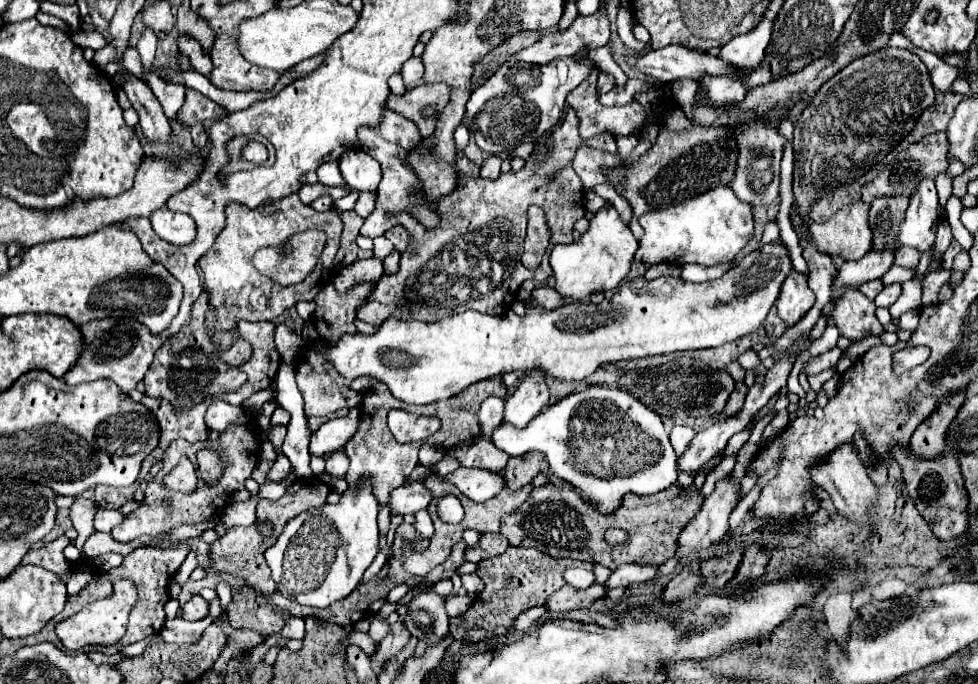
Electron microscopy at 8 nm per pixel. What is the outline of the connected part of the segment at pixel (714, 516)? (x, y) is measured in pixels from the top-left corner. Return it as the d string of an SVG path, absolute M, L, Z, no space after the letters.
M729 478L717 482L715 492L703 502L693 522L679 534L675 552L679 560L693 556L697 550L709 550L725 536L729 528L729 512L737 502L737 492L739 484L733 484Z

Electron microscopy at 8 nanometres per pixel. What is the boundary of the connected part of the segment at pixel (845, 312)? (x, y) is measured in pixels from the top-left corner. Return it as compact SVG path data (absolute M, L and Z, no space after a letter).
M849 292L849 296L841 296L837 300L837 308L833 310L833 324L839 328L841 336L851 342L865 336L881 336L885 328L875 316L875 304L861 296L861 292Z

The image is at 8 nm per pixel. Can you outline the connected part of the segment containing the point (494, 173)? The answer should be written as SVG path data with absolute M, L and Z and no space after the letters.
M491 156L485 160L485 164L481 166L481 178L485 180L497 180L501 174L501 158Z

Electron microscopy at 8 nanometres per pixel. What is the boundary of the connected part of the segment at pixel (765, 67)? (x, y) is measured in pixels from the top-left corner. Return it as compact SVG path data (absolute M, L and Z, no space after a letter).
M765 60L765 62L749 76L747 86L749 86L749 90L751 90L751 88L755 88L757 84L765 84L765 82L769 82L769 80L773 80L773 74L769 72L769 62Z

